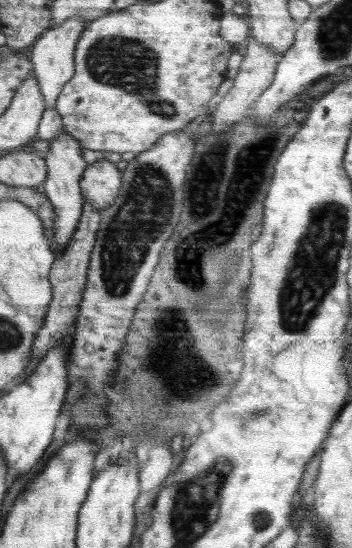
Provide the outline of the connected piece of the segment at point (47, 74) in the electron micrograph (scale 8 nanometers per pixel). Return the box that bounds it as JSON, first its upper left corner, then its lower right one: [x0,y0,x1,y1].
[30,17,88,108]

